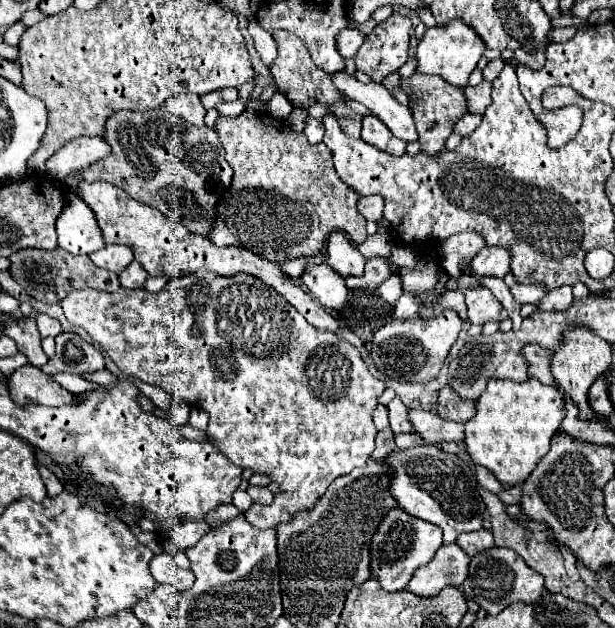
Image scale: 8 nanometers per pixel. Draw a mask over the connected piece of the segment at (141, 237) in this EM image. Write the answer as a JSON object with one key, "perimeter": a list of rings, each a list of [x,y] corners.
{"perimeter":[[[105,181],[79,183],[79,195],[81,199],[95,211],[97,223],[103,231],[105,243],[123,243],[133,249],[135,259],[143,265],[143,269],[151,275],[169,275],[179,277],[187,275],[191,271],[213,271],[217,275],[237,275],[237,273],[249,273],[261,279],[265,285],[279,291],[315,329],[329,329],[335,333],[339,329],[337,319],[327,313],[315,299],[311,299],[309,293],[305,293],[299,285],[289,281],[277,263],[265,261],[263,257],[251,253],[249,249],[237,249],[237,247],[217,247],[207,237],[189,233],[185,225],[179,225],[175,221],[169,221],[163,213],[157,213],[157,209],[149,209],[149,205],[141,205],[139,201],[131,199],[123,189],[109,185]]]}

